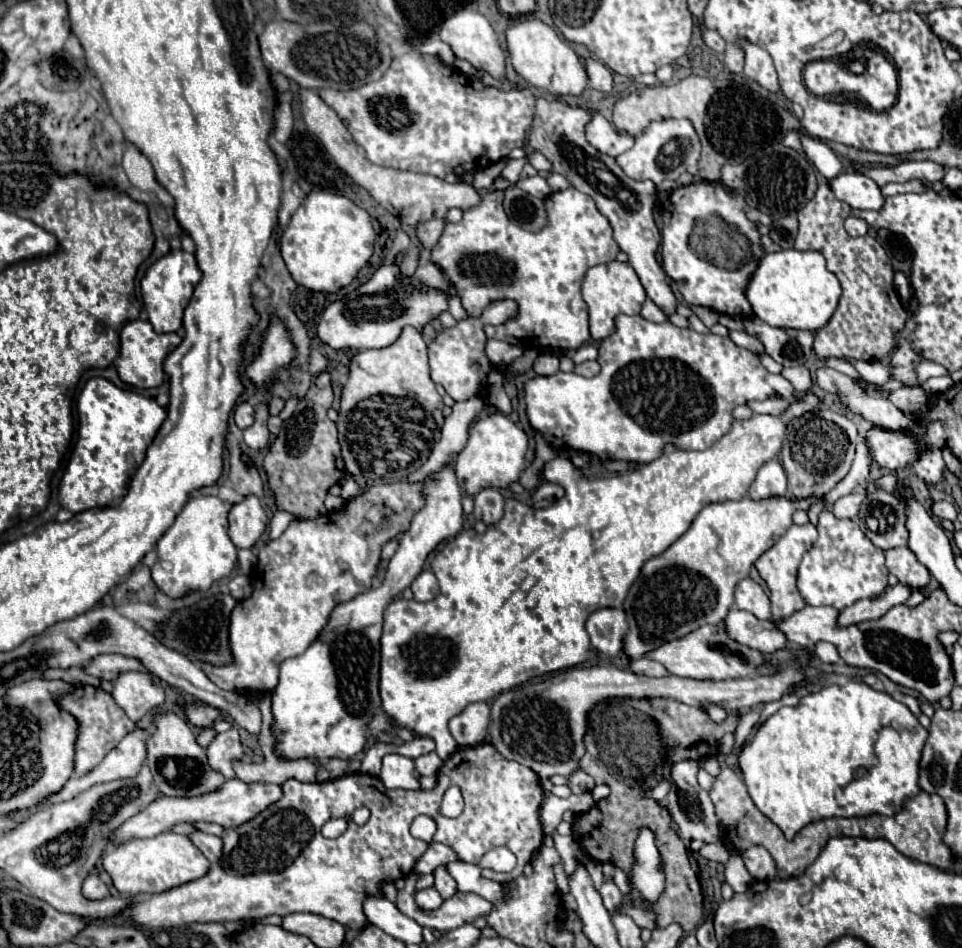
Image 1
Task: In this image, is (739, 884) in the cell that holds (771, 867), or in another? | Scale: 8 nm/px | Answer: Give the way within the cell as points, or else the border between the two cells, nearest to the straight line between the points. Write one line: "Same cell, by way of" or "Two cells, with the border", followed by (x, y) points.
Two cells, with the border (740, 853), (743, 862), (745, 863), (745, 866), (747, 867), (747, 870), (749, 871), (749, 874), (751, 875), (752, 881), (754, 883)

